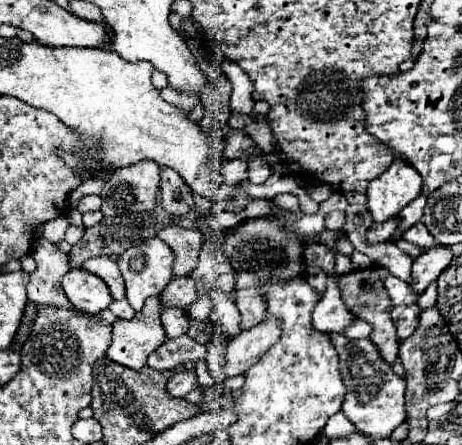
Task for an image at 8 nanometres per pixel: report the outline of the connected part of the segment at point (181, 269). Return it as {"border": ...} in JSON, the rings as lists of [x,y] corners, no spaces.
{"border":[[[165,227],[157,233],[175,253],[173,275],[185,277],[197,267],[199,249],[201,249],[201,233],[197,229],[183,229],[183,227]]]}

